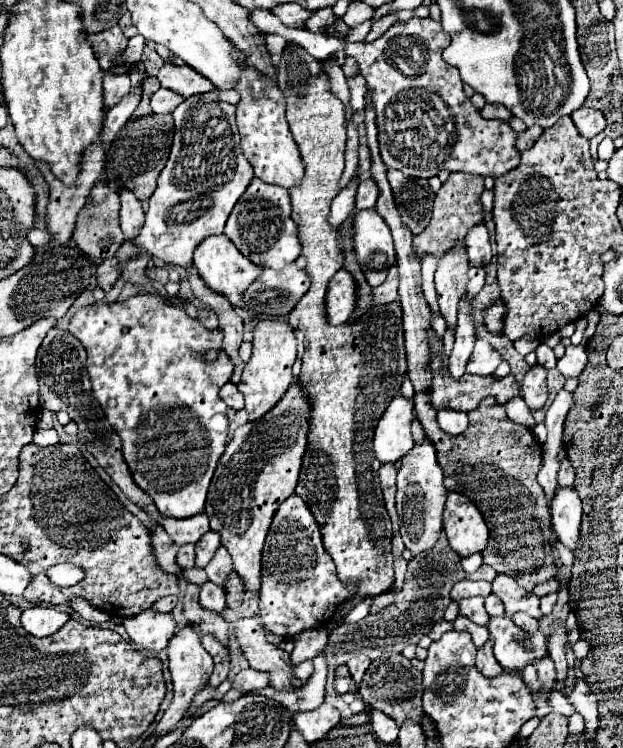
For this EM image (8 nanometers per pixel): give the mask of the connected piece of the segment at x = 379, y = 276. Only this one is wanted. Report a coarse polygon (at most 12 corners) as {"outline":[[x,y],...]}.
{"outline":[[376,210],[354,214],[366,240],[366,280],[380,286],[394,264],[390,228]]}

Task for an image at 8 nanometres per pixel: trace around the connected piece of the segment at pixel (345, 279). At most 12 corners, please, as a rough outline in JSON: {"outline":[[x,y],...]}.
{"outline":[[338,270],[326,292],[326,318],[348,322],[356,306],[356,282]]}

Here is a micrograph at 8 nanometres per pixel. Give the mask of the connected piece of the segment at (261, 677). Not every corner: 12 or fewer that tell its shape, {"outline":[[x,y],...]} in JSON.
{"outline":[[242,670],[234,678],[234,688],[258,690],[270,682],[268,674]]}

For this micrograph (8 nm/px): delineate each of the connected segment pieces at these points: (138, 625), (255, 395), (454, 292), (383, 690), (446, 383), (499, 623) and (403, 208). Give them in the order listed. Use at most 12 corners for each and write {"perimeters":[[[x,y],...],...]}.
{"perimeters":[[[144,610],[124,628],[148,654],[164,650],[176,634],[172,614]],[[286,322],[254,328],[238,390],[250,422],[292,384],[296,336]],[[460,242],[436,270],[436,292],[454,332],[458,302],[484,286],[484,268],[468,266]],[[386,652],[358,688],[398,726],[422,722],[422,672]],[[430,330],[434,408],[474,410],[520,396],[514,376],[442,376],[442,342]],[[490,618],[494,656],[522,672],[548,654],[542,630],[528,634],[510,618]],[[388,170],[394,202],[412,236],[432,216],[434,192],[424,180]]]}

